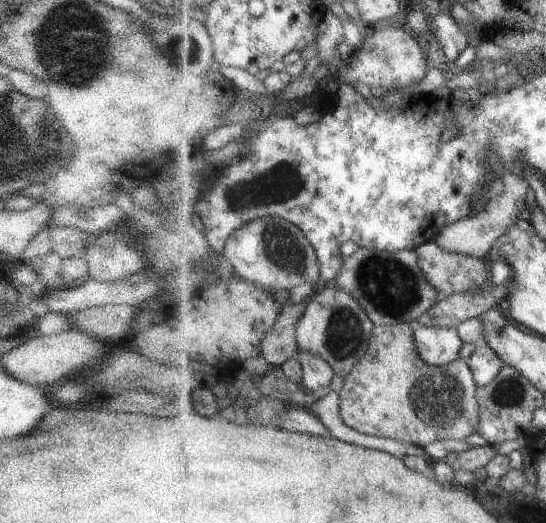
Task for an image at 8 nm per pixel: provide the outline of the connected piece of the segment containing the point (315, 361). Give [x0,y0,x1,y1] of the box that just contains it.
[299,351,337,392]

